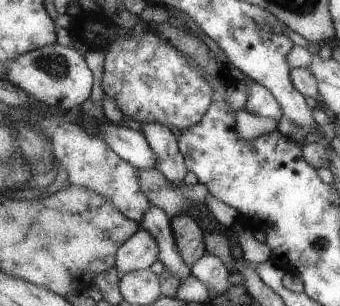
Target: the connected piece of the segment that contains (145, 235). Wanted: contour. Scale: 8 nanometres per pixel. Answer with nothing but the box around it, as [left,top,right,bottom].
[116,228,159,275]

